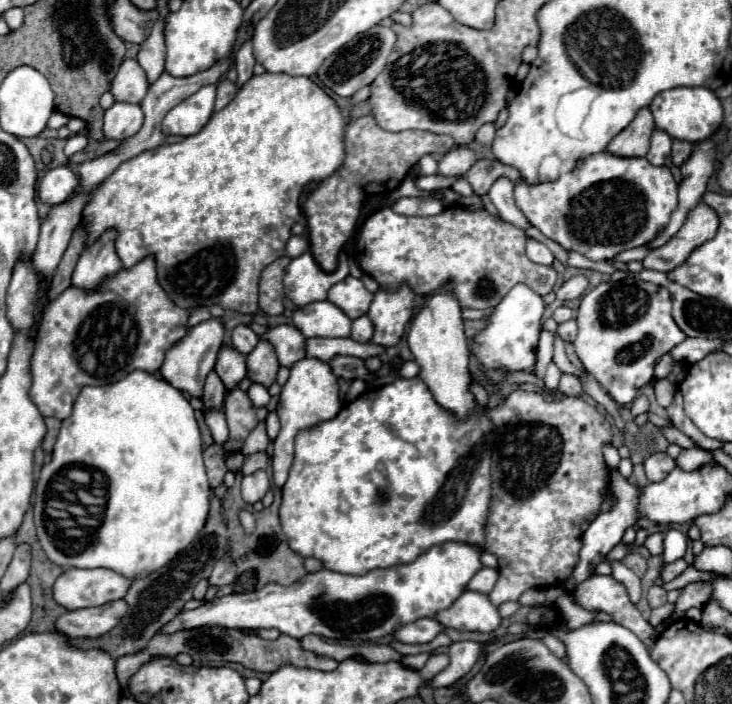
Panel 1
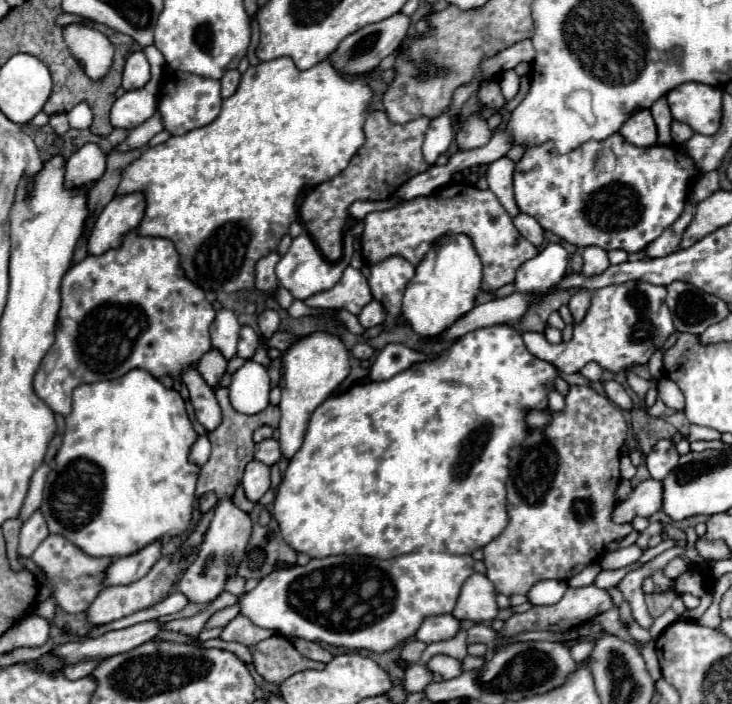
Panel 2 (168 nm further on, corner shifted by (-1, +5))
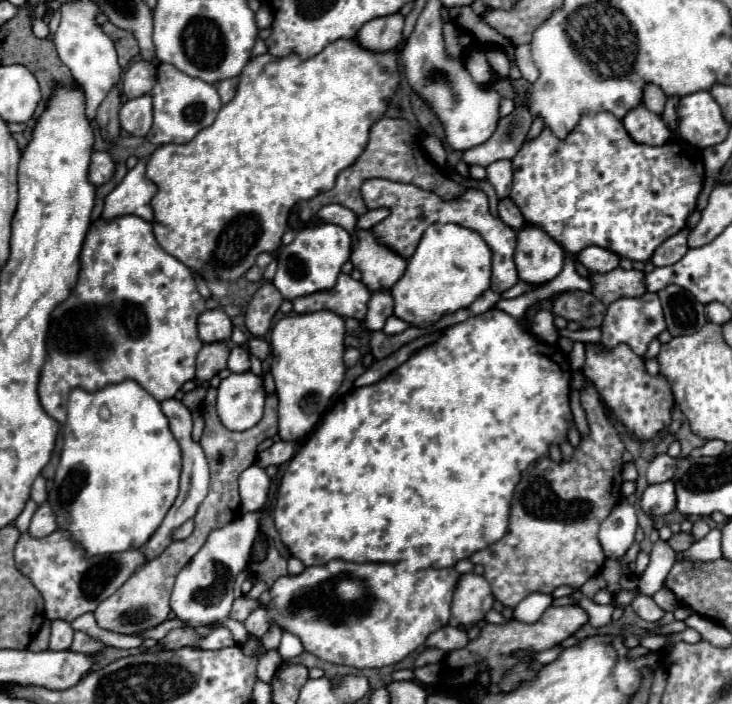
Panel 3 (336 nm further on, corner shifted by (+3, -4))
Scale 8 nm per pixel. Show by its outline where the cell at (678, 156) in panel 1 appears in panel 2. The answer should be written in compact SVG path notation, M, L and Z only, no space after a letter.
M672 122L672 140L674 140L674 144L684 144L690 136L692 136L694 132L690 130L690 126L686 126L686 124L682 124L682 122Z

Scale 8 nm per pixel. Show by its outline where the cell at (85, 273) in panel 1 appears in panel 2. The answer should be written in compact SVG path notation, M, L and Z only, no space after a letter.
M142 194L116 196L98 216L92 234L88 238L88 254L98 256L106 250L122 246L122 240L132 232L144 216L144 198Z

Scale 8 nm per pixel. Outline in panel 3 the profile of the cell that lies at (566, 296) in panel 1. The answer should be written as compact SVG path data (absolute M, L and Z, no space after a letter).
M586 247L578 259L582 265L592 273L608 273L620 265L620 257L614 255L614 251L606 251L604 247Z

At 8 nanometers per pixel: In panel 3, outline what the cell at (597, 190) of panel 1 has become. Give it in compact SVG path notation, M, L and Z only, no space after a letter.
M608 111L582 115L574 131L564 139L544 127L538 139L530 139L522 145L512 165L514 185L510 199L520 207L528 223L540 225L566 253L578 255L582 249L598 245L632 261L648 261L668 237L686 227L704 183L704 161L698 147L684 139L670 139L658 147L634 143L622 127L622 121Z

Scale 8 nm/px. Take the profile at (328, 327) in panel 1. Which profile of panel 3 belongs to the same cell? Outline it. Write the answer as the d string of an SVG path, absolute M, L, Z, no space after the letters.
M392 315L392 317L388 319L388 323L384 325L384 329L382 329L382 331L384 331L386 335L398 335L398 333L406 331L408 327L410 327L410 325L408 325L406 321L402 321L402 319L398 319L398 317L394 317L394 315Z

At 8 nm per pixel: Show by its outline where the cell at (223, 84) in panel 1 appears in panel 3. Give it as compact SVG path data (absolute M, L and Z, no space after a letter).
M234 77L234 79L224 79L224 81L222 81L222 83L218 83L216 87L218 87L218 93L220 93L222 103L228 103L228 101L234 97L234 93L236 93L238 77Z

